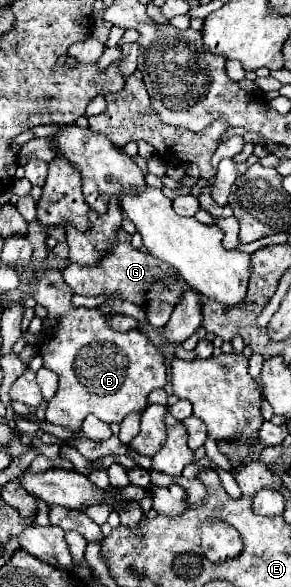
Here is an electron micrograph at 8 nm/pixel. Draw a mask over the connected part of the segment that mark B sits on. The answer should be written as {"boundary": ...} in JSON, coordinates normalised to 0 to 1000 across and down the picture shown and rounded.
{"boundary":[[[103,460],[89,467],[89,477],[103,484],[96,504],[110,504],[131,518],[144,518],[165,528],[151,549],[172,549],[172,562],[158,566],[151,579],[131,586],[131,603],[151,613],[151,627],[179,630],[206,647],[192,671],[165,685],[158,716],[179,722],[227,726],[247,736],[268,736],[282,716],[302,705],[330,705],[344,716],[385,722],[385,719],[419,719],[447,702],[488,702],[502,695],[509,671],[536,661],[564,661],[570,654],[564,606],[536,596],[536,589],[481,562],[440,562],[440,566],[385,562],[371,552],[378,538],[344,532],[344,525],[247,521],[241,514],[247,494],[220,484],[220,474],[199,460]]]}

